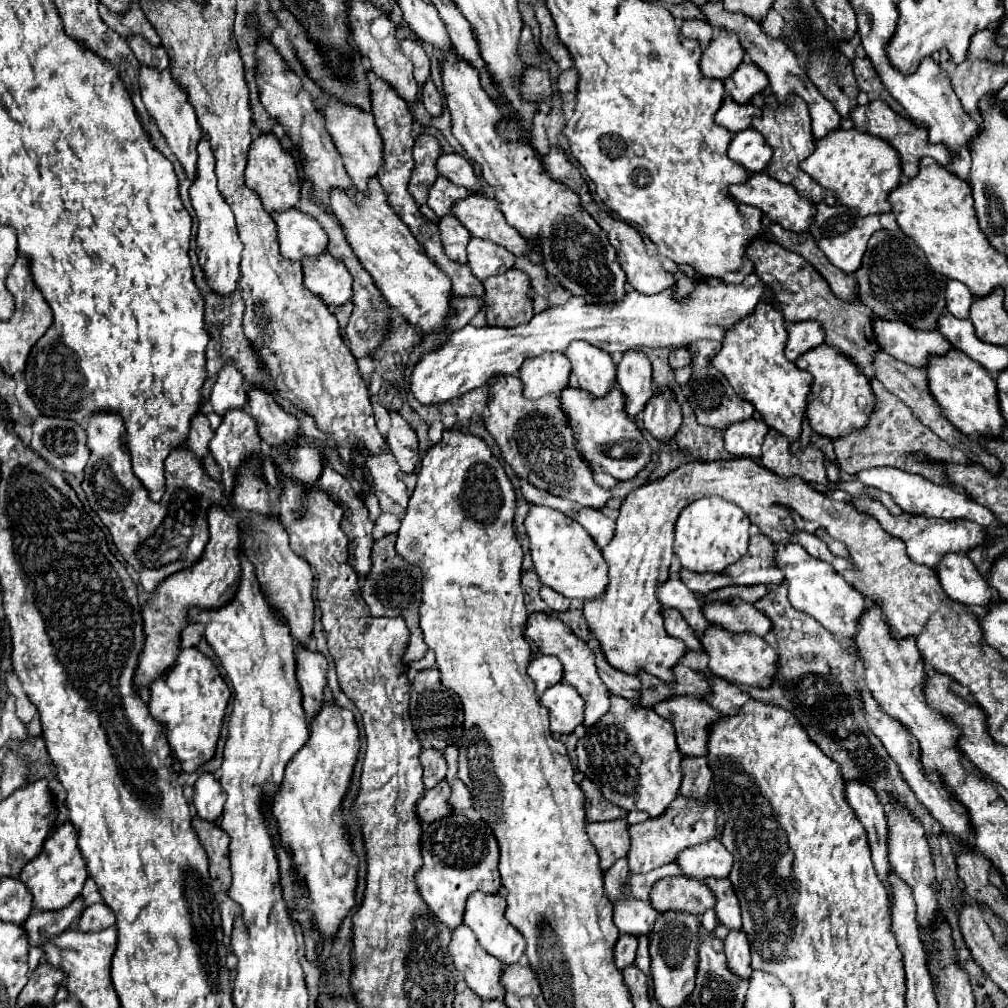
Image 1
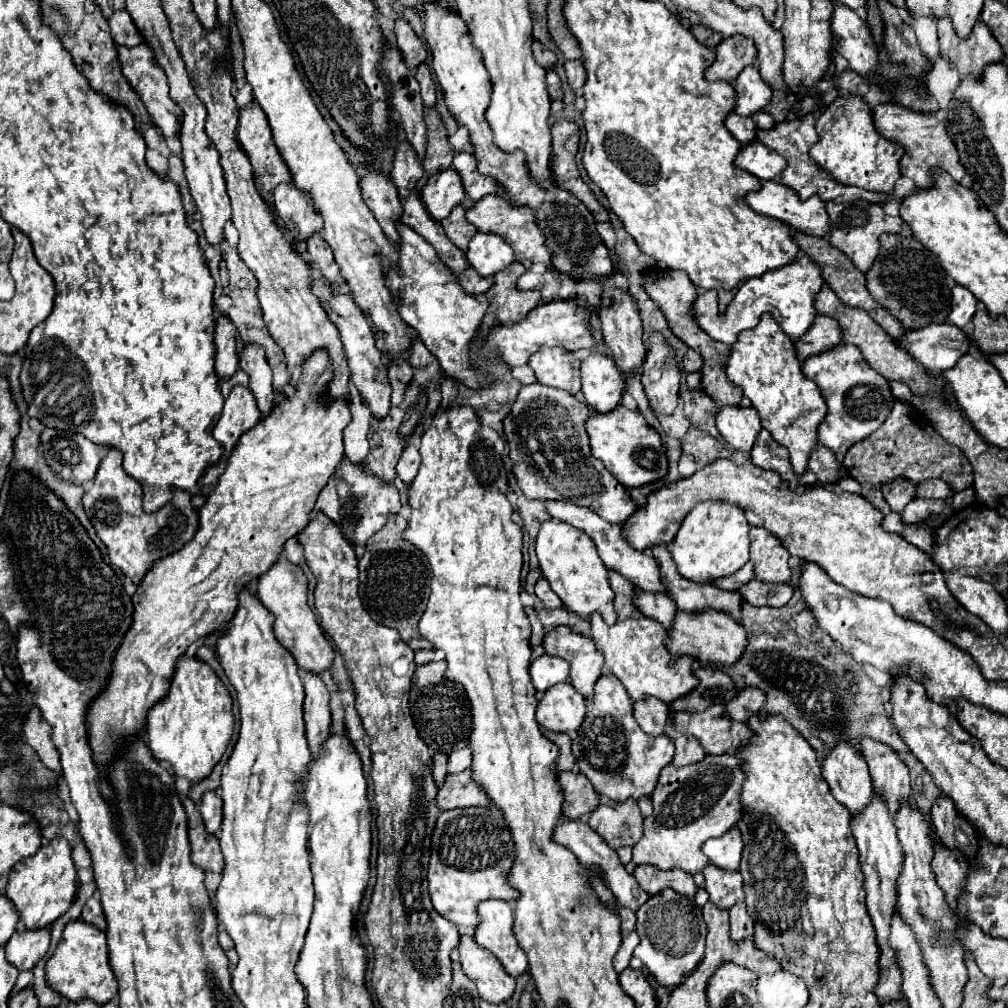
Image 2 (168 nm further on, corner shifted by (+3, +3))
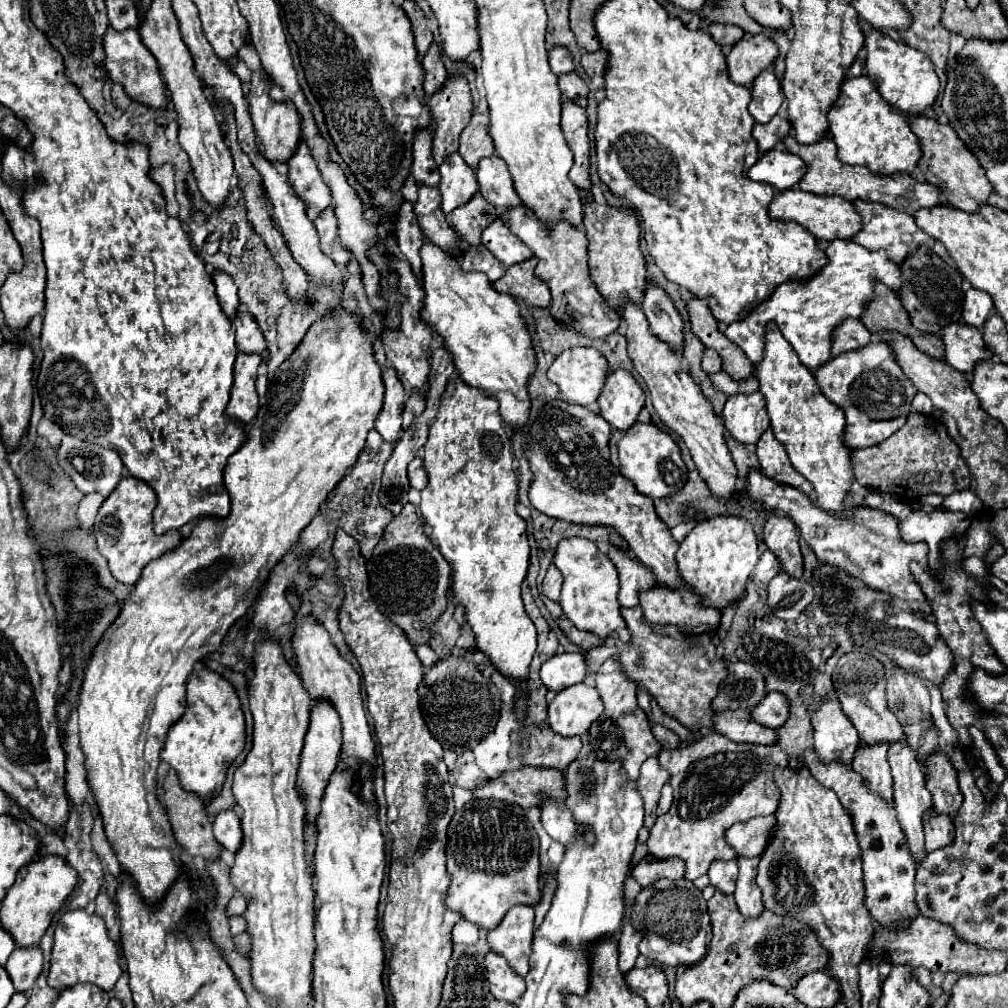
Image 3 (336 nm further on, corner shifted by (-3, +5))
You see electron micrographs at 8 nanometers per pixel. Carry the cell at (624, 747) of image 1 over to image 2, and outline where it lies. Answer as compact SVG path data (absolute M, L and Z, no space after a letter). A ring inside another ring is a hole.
M602 674L600 680L596 682L594 698L588 702L588 712L586 712L582 726L578 728L578 736L572 740L572 754L578 762L580 772L592 782L594 790L600 796L606 796L616 802L624 802L630 798L638 802L640 798L652 796L652 792L656 788L656 778L668 766L668 762L672 762L674 742L666 734L648 736L636 724L636 720L632 716L632 700L628 700L628 692L624 692L624 686L620 684L620 680L616 680L616 676L612 676L612 674Z

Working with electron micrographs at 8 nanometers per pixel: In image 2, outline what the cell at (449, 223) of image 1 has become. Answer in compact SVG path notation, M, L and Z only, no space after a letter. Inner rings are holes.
M456 206L448 218L442 220L442 226L444 226L444 232L446 236L454 242L456 248L460 248L462 252L466 252L466 246L470 242L470 238L478 232L466 218L464 218L464 208L462 206Z

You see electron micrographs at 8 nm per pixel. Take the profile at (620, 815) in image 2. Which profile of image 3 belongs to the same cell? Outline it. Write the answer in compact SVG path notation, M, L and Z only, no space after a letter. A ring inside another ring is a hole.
M656 756L648 758L642 764L640 778L638 778L638 790L644 798L644 808L646 808L644 826L646 828L652 828L656 822L656 808L658 808L658 800L660 800L660 790L668 780L670 780L668 770L662 770Z

